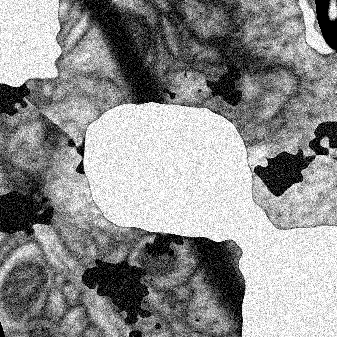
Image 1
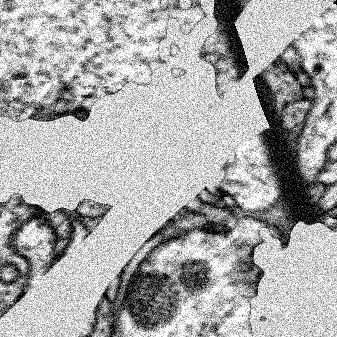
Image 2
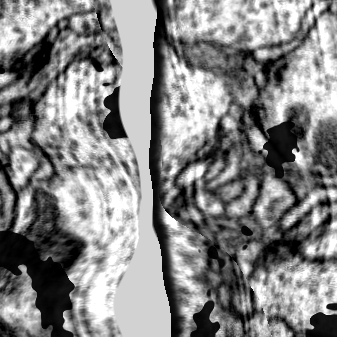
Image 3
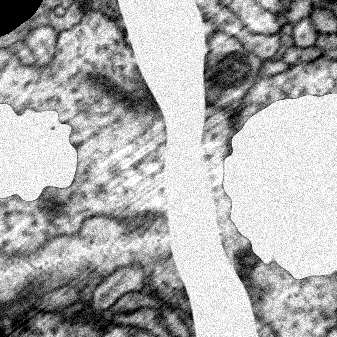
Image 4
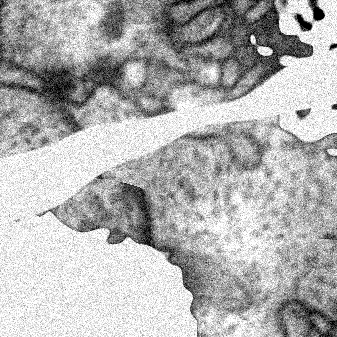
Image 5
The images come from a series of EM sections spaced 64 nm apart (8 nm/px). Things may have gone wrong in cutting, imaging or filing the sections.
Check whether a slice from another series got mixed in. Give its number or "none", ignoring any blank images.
none

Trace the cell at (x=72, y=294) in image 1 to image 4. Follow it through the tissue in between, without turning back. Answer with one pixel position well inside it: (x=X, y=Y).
(x=304, y=35)

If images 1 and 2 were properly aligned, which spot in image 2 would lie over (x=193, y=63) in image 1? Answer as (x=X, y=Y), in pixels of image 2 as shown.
(x=75, y=215)

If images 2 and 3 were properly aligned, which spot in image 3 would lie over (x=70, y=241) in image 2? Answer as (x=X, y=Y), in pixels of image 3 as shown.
(x=331, y=200)

